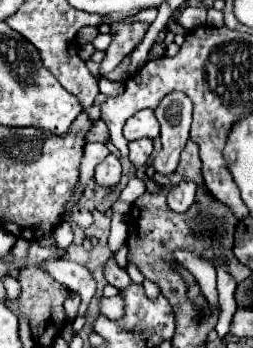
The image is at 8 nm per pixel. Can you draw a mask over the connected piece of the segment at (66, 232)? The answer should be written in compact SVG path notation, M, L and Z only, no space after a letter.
M63 222L59 228L53 230L53 242L59 244L59 248L69 248L69 244L73 242L73 230L69 222Z

